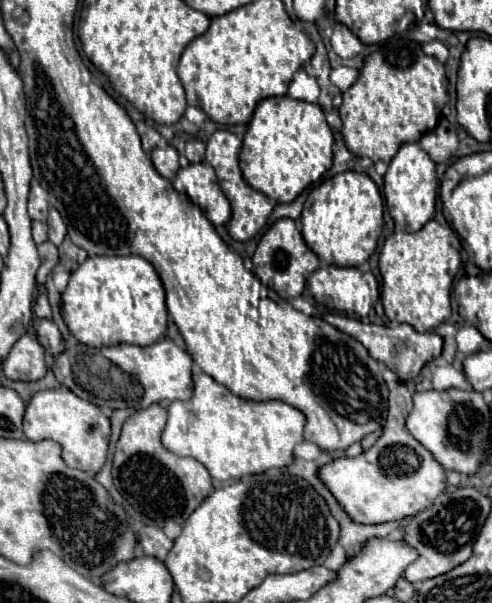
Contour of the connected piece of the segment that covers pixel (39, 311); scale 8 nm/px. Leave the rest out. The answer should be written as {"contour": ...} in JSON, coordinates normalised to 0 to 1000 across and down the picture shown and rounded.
{"contour":[[[77,486],[77,493],[73,493],[73,499],[69,499],[69,522],[73,526],[106,526],[106,516],[102,516],[102,502],[98,502],[98,493],[93,493],[93,486]]]}

